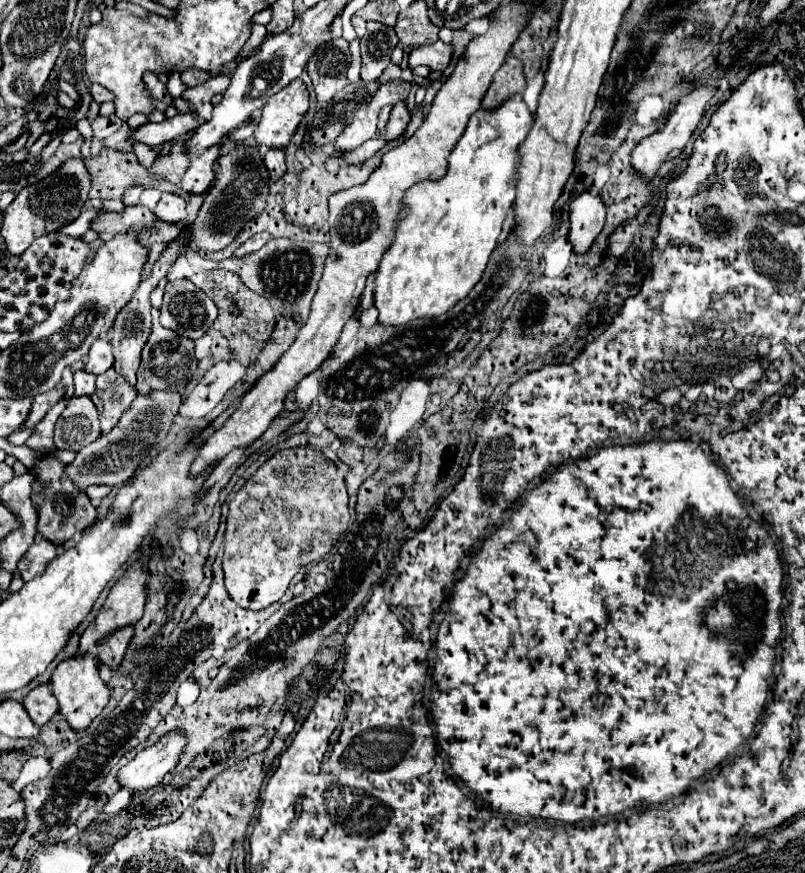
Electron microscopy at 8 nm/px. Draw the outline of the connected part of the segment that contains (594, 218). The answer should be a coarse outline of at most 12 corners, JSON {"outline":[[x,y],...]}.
{"outline":[[600,195],[570,203],[572,253],[586,255],[604,227]]}

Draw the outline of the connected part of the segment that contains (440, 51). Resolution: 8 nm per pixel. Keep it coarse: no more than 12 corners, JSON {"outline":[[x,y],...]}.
{"outline":[[436,41],[408,57],[412,69],[426,65],[444,71],[452,61],[452,45]]}

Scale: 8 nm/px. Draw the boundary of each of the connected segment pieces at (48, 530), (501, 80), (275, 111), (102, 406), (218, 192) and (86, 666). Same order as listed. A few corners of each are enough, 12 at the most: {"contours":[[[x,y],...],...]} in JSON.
{"contours":[[[54,457],[30,471],[50,483],[38,533],[62,545],[96,521]],[[506,57],[490,83],[482,109],[494,111],[524,93],[522,63]],[[302,79],[272,95],[256,147],[286,149],[308,111]],[[114,369],[96,377],[102,433],[120,421],[136,387]],[[258,149],[220,159],[190,247],[218,251],[262,213],[270,177]],[[90,653],[52,673],[60,713],[74,731],[110,701]]]}

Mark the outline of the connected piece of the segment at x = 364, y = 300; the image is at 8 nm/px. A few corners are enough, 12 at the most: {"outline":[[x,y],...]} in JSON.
{"outline":[[374,273],[366,281],[356,317],[374,305]]}

